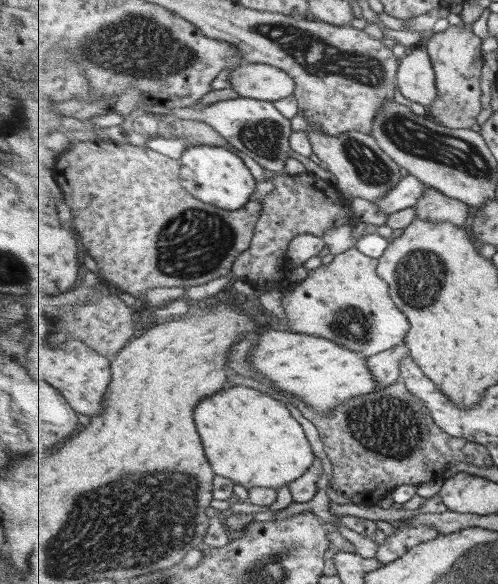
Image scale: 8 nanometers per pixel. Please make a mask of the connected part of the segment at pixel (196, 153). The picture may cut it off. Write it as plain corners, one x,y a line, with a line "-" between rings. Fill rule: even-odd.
215,143
192,145
182,154
180,162
183,166
180,177
184,182
184,188
190,188
192,196
196,196
208,204
235,211
246,207
254,198
256,180
254,180
250,168
238,154
226,150
225,147
220,147

